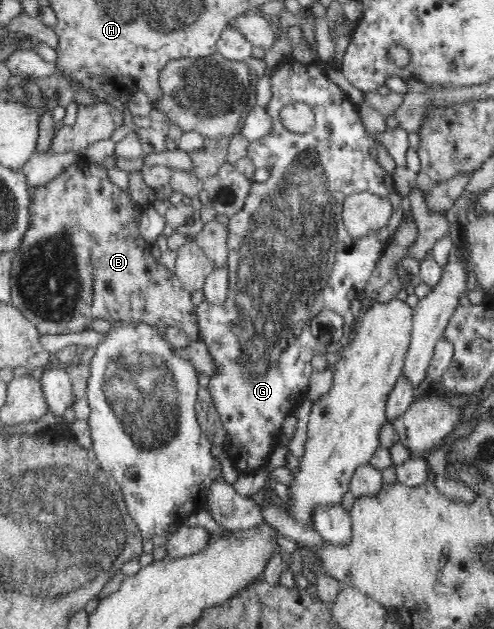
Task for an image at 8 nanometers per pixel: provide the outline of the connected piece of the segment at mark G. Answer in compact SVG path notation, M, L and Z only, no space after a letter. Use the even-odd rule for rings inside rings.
M287 59L283 61L278 67L275 67L271 73L269 73L270 83L271 83L271 100L266 106L266 111L271 117L272 127L269 130L267 136L262 136L261 138L251 142L248 145L248 157L253 161L253 164L256 166L255 174L253 174L253 183L249 186L249 194L243 204L243 208L230 217L228 227L228 274L229 274L229 291L228 298L225 300L224 304L217 306L215 304L209 303L207 300L203 301L199 306L196 307L197 314L197 323L199 328L199 338L201 341L207 345L209 349L209 355L213 355L213 363L217 367L217 372L213 374L214 376L210 378L208 383L208 390L218 416L220 417L221 426L223 430L226 431L226 443L224 444L225 450L228 452L228 456L235 468L241 474L250 474L253 470L264 468L265 462L269 458L270 454L275 448L277 438L282 430L282 424L285 418L289 414L293 413L296 406L301 404L305 399L308 399L307 392L309 391L309 380L313 373L311 372L311 358L313 358L313 352L303 352L303 348L289 348L289 332L293 332L293 318L299 318L297 324L311 324L313 318L315 318L315 306L325 306L325 309L330 309L331 311L337 313L343 317L345 324L344 327L347 332L350 331L354 324L354 317L351 313L351 302L355 300L355 297L358 294L363 294L365 291L366 285L369 283L371 276L373 275L373 270L377 266L377 262L382 256L382 252L387 244L390 242L391 237L395 234L397 227L400 225L400 221L403 217L403 208L401 207L401 197L399 193L395 190L393 184L393 175L390 172L385 171L379 163L369 155L371 148L376 143L375 134L366 131L367 128L363 125L361 121L361 116L358 115L358 107L349 96L341 89L337 84L333 83L329 77L327 77L326 71L330 68L332 64L323 63L318 60L318 63L315 61L313 63L303 64L295 59ZM289 102L303 102L308 104L315 114L315 124L314 127L305 134L293 133L285 126L283 126L283 121L279 117L279 112L285 104ZM369 191L373 194L378 194L379 196L385 197L392 206L392 215L388 220L388 223L378 231L370 233L368 236L357 240L347 232L345 225L342 221L342 202L346 196L349 196L353 193ZM295 366L309 366L309 372L303 372Z

